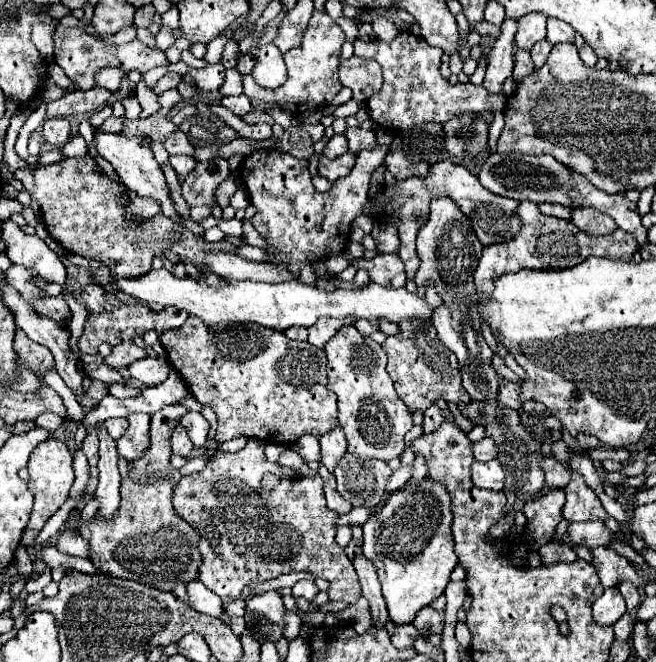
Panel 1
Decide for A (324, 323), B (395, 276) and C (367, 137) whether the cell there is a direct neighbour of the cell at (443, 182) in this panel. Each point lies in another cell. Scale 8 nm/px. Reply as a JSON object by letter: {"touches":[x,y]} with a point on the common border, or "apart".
{"A":"apart","B":{"touches":[403,264]},"C":"apart"}

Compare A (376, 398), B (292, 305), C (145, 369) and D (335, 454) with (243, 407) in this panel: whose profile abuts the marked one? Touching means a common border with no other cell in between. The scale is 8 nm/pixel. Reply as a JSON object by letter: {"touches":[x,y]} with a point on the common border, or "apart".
{"A":{"touches":[329,388]},"B":{"touches":[235,324]},"C":{"touches":[169,362]},"D":{"touches":[328,431]}}

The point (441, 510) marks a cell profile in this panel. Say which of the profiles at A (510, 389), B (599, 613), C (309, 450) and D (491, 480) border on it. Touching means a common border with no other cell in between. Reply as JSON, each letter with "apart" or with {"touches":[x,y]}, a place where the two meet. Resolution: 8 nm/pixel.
{"A":"apart","B":"apart","C":"apart","D":"apart"}

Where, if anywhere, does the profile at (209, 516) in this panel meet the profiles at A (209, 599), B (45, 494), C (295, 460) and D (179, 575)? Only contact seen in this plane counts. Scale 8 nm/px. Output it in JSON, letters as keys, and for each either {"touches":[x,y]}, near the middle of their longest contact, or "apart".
{"A":{"touches":[211,590]},"B":"apart","C":{"touches":[307,476]},"D":{"touches":[192,528]}}

